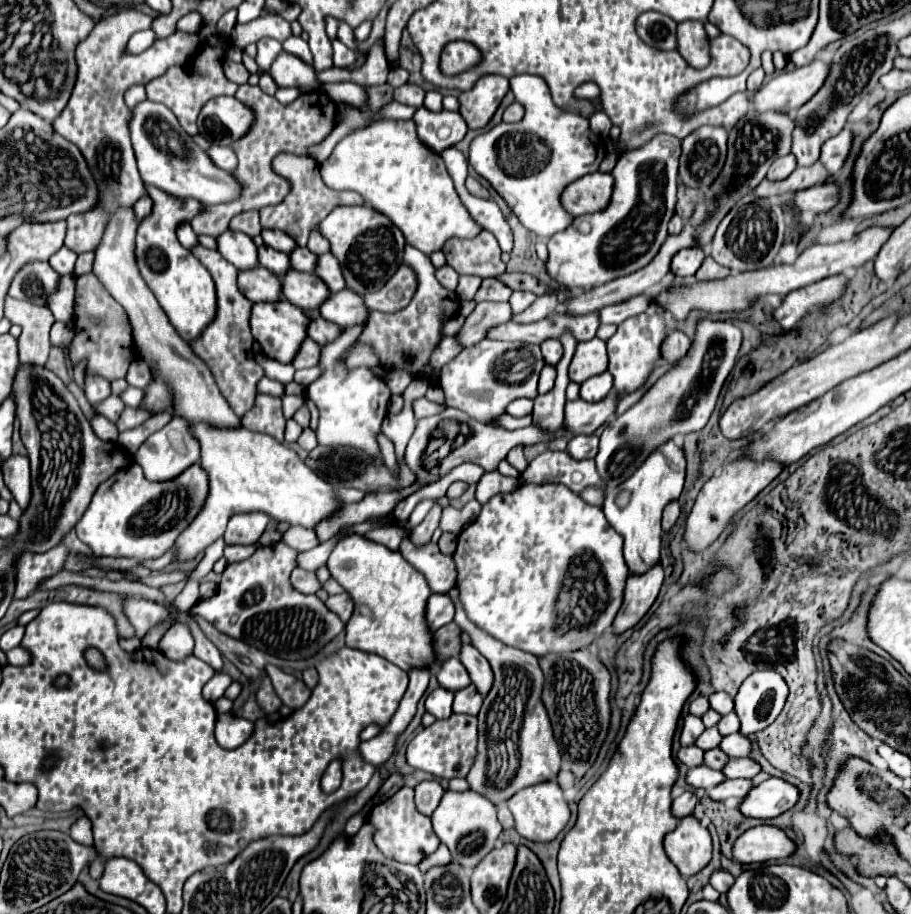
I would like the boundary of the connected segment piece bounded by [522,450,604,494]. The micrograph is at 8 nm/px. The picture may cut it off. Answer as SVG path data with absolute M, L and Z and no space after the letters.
M544 452L538 458L534 458L526 472L522 474L524 482L532 484L546 484L546 482L556 482L568 486L572 492L580 494L586 484L598 484L604 488L594 460L576 460L568 452Z

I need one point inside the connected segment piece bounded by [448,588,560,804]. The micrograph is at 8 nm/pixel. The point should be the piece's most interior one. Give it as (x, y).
(516, 746)

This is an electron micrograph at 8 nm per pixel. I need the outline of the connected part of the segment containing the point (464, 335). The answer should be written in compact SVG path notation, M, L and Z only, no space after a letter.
M480 302L474 312L466 318L466 324L458 332L458 340L462 346L478 344L486 338L486 332L498 324L504 324L512 318L512 310L508 302Z

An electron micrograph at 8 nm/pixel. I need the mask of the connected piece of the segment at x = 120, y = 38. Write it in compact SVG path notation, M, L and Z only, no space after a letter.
M136 10L118 12L114 16L98 20L88 38L80 42L76 48L76 84L66 108L52 122L54 132L58 132L68 142L80 148L98 186L98 202L94 204L94 208L82 214L72 214L66 220L68 232L64 244L76 254L96 250L110 218L120 208L132 208L138 198L148 196L146 186L136 168L136 158L130 142L132 112L124 104L124 92L134 84L148 84L150 80L162 76L170 66L186 64L200 44L198 34L174 32L168 38L156 40L146 52L130 56L126 52L128 38L138 30L146 30L148 24L152 24L152 20L152 16L146 16Z

